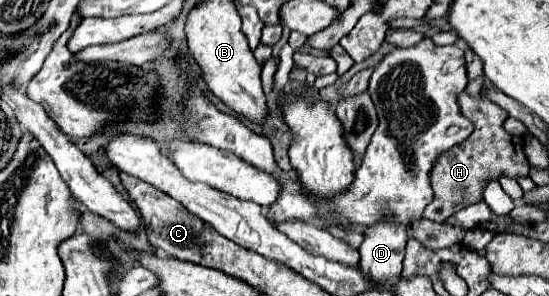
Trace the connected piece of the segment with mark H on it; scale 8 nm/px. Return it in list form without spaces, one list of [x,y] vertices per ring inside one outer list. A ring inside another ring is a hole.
[[[467,92],[459,94],[459,108],[461,114],[473,122],[473,132],[465,142],[449,148],[433,164],[431,186],[435,196],[423,214],[423,218],[429,218],[433,222],[443,222],[463,206],[481,202],[481,192],[485,188],[485,182],[489,180],[499,180],[501,176],[515,180],[529,176],[529,162],[523,152],[523,140],[521,138],[515,140],[503,130],[503,122],[507,118],[505,110],[501,110],[485,96],[471,98]]]

